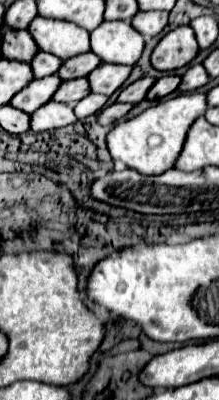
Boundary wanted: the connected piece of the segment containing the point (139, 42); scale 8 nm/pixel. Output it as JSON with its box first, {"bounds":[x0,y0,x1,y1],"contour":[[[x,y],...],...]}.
{"bounds":[91,21,145,65],"contour":[[[103,21],[101,27],[91,31],[91,51],[101,57],[103,63],[117,63],[117,65],[135,65],[145,49],[145,39],[139,31],[131,27],[131,23],[125,21]]]}

